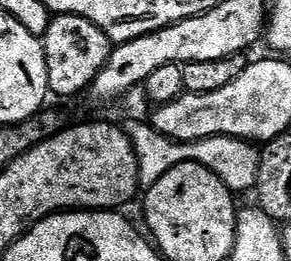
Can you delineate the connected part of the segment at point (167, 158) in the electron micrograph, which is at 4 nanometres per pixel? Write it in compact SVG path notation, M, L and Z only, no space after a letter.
M149 121L125 123L124 129L138 157L138 181L143 187L148 188L156 184L156 180L164 176L164 172L176 168L176 164L185 162L195 162L205 170L212 171L215 178L222 181L222 185L227 186L232 192L253 191L257 187L262 155L253 141L230 138L225 134L215 138L205 138L199 142L174 142L170 138L165 138L159 130L155 130Z

